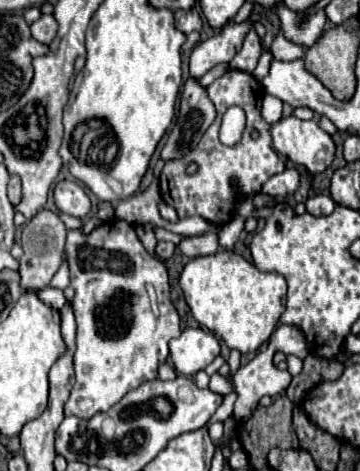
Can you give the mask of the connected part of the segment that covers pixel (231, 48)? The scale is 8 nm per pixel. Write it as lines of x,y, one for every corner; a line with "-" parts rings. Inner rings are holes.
251,16
251,20
247,20
243,24
233,24
231,22
221,32
217,32
215,36
211,36
211,38
203,40
201,44
197,44
195,50
191,52
191,58
189,58
189,74
191,74
191,78
199,80
215,64
231,62
233,56
243,46
245,34
249,32
249,28
253,26
255,20
259,20
259,16

